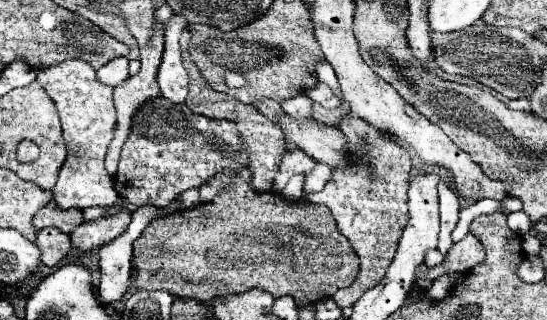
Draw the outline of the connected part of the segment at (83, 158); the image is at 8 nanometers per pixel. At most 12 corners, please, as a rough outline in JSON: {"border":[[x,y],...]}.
{"border":[[84,61],[40,69],[68,157],[62,209],[118,199],[104,157],[116,127],[112,87]]}

